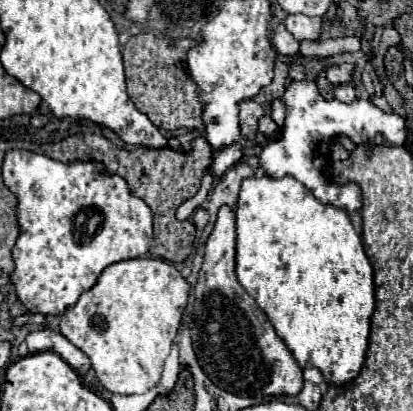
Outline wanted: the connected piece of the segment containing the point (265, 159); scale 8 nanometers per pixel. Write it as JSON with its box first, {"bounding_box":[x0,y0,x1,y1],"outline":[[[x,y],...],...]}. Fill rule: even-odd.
{"bounding_box":[258,81,362,213],"outline":[[[292,81],[284,91],[282,101],[286,105],[286,121],[282,125],[282,131],[274,141],[270,141],[262,149],[262,153],[258,157],[264,173],[274,179],[292,175],[298,181],[302,181],[320,203],[332,205],[346,213],[360,211],[362,209],[360,185],[354,181],[342,183],[342,185],[332,181],[324,173],[326,159],[318,159],[318,157],[328,157],[330,143],[326,143],[326,141],[332,141],[336,135],[342,133],[338,129],[338,125],[350,125],[350,103],[344,103],[338,99],[326,101],[320,95],[318,85],[314,81]]]}

